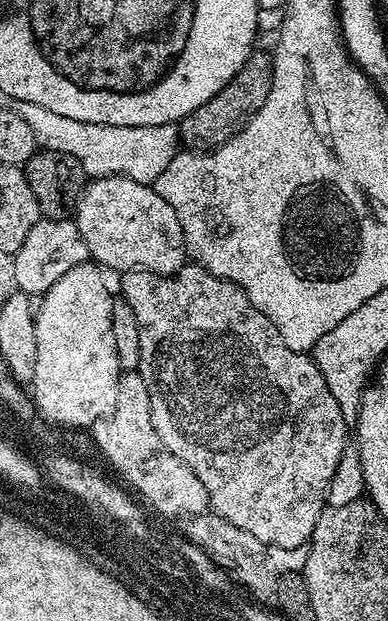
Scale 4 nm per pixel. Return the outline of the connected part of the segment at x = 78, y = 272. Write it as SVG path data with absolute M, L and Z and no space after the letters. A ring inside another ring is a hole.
M92 260L71 268L71 272L59 276L59 280L51 284L51 288L43 294L43 304L35 312L37 355L31 383L33 405L44 408L47 414L64 422L102 421L112 414L115 396L119 396L119 380L123 371L115 352L115 332L111 332L115 298L109 295L101 273L102 267Z

